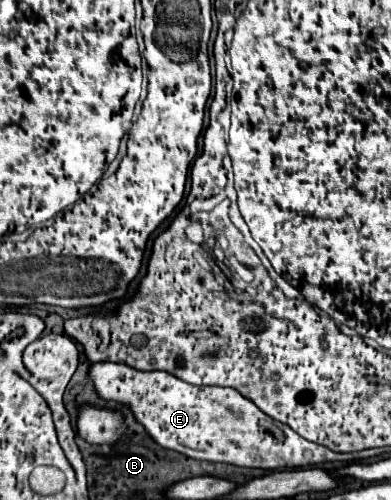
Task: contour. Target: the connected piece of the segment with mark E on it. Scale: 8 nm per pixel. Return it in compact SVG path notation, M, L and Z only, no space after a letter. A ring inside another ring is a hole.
M99 361L91 363L87 371L89 381L93 383L93 389L99 399L103 401L115 401L119 405L129 407L135 421L145 427L145 431L153 437L155 443L159 443L165 449L173 449L177 453L183 453L191 459L199 461L219 461L229 463L237 467L253 467L253 469L301 469L311 467L319 463L337 463L337 461L355 461L355 453L335 453L323 445L317 445L313 441L307 441L299 437L293 429L287 425L269 419L253 401L247 401L237 389L227 387L209 387L209 385L191 385L181 381L175 375L163 373L163 371L137 371L123 363L111 363L111 361ZM241 409L241 419L233 419L231 411Z

